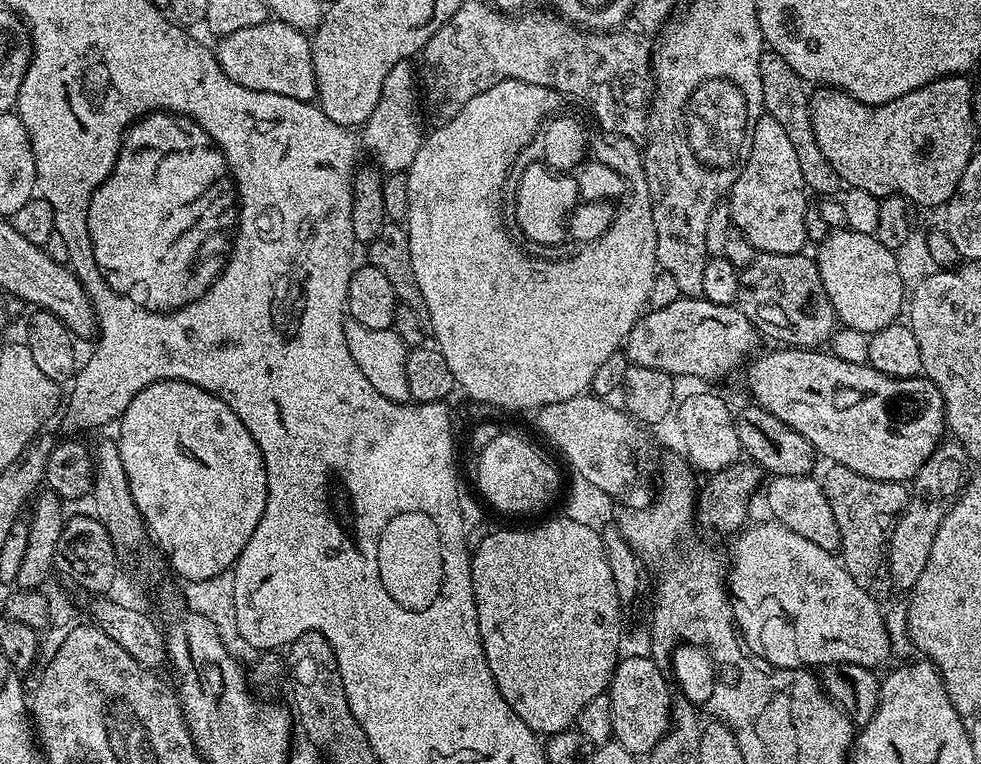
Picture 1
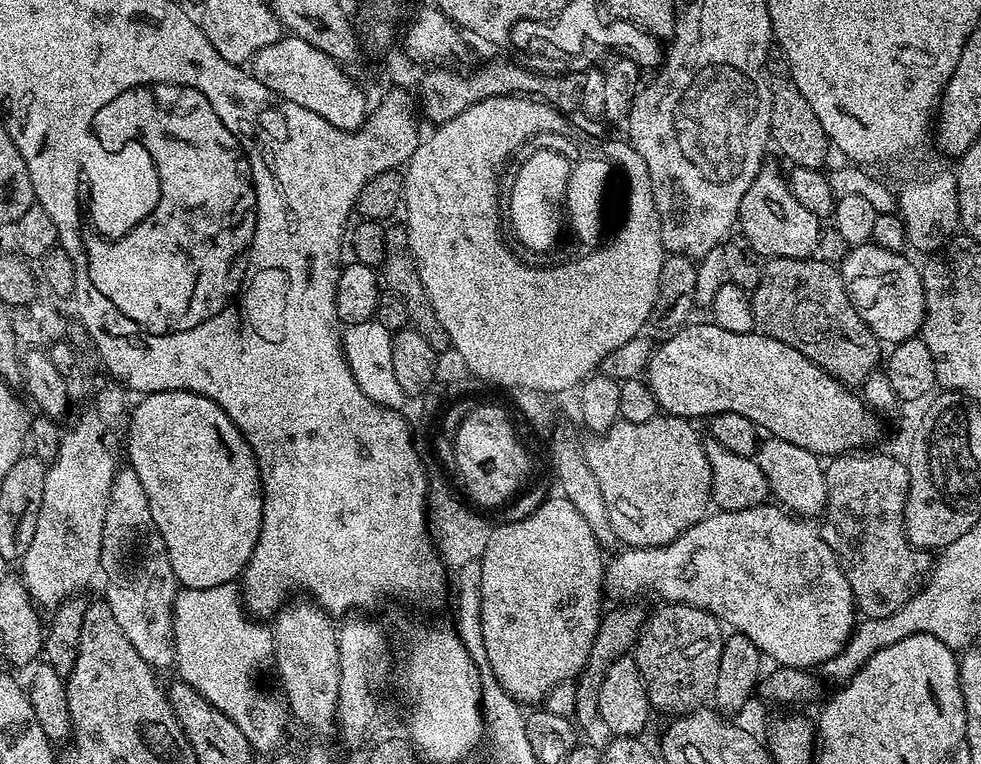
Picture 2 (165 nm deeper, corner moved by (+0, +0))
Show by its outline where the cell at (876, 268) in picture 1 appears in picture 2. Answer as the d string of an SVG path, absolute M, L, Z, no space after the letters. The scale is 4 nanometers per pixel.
M869 242L849 247L844 260L838 265L840 277L846 286L846 294L854 310L858 310L862 322L866 322L866 326L876 335L877 340L888 346L913 339L924 326L924 277L921 269L917 265L915 268L906 257L907 255L898 252L882 250L877 244Z

